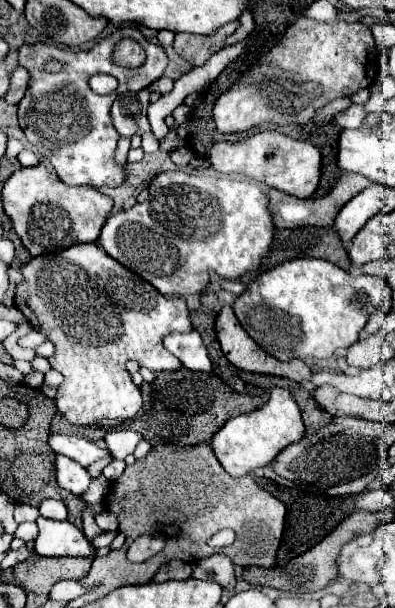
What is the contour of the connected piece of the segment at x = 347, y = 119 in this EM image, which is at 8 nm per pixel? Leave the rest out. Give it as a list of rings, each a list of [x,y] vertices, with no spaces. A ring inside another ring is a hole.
[[[352,105],[352,107],[348,107],[346,111],[340,111],[334,121],[336,121],[342,129],[358,129],[358,127],[362,127],[366,115],[368,115],[368,113],[366,113],[364,105]]]

